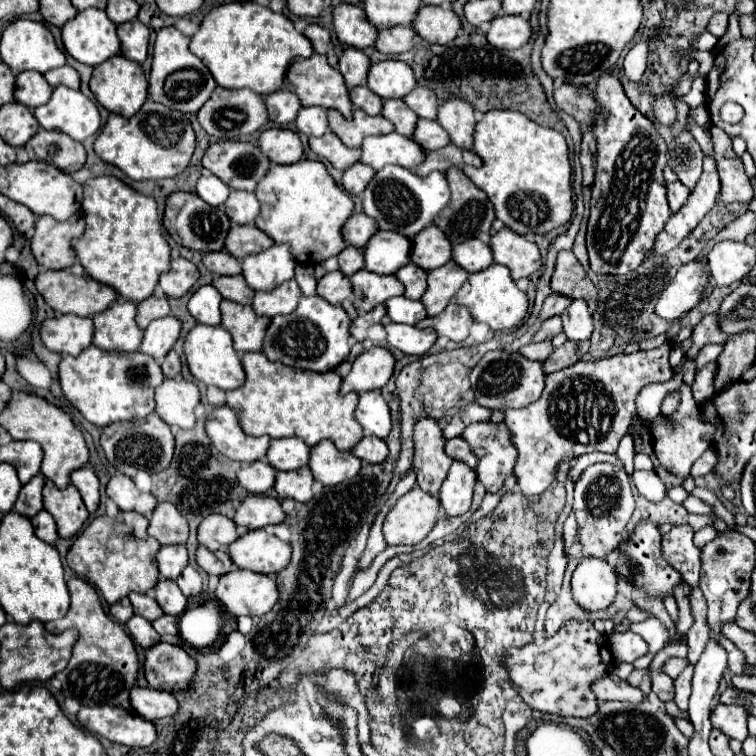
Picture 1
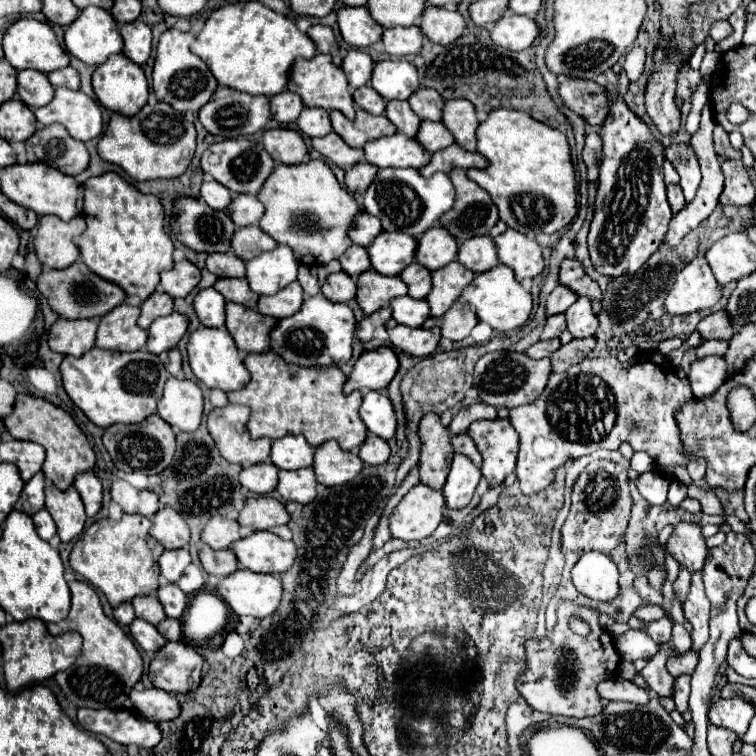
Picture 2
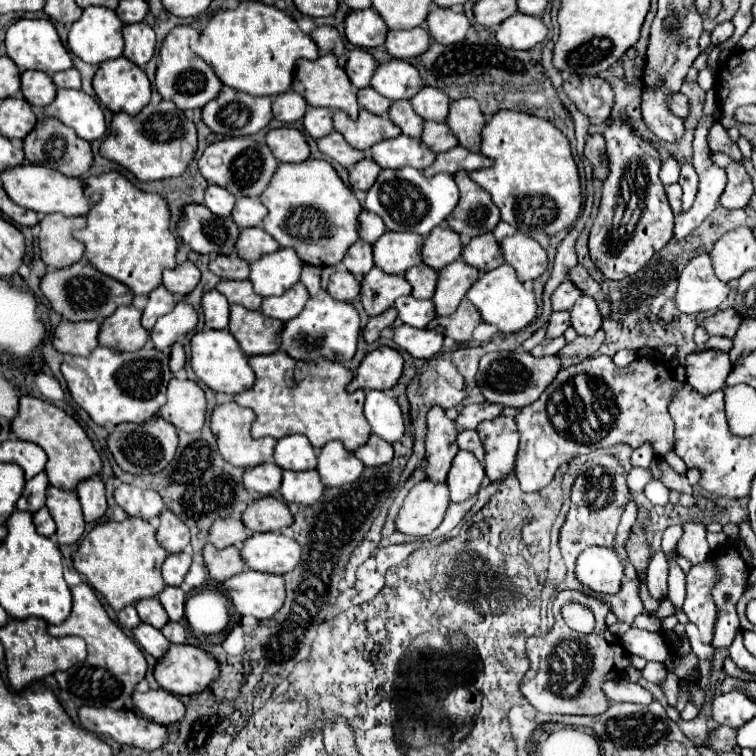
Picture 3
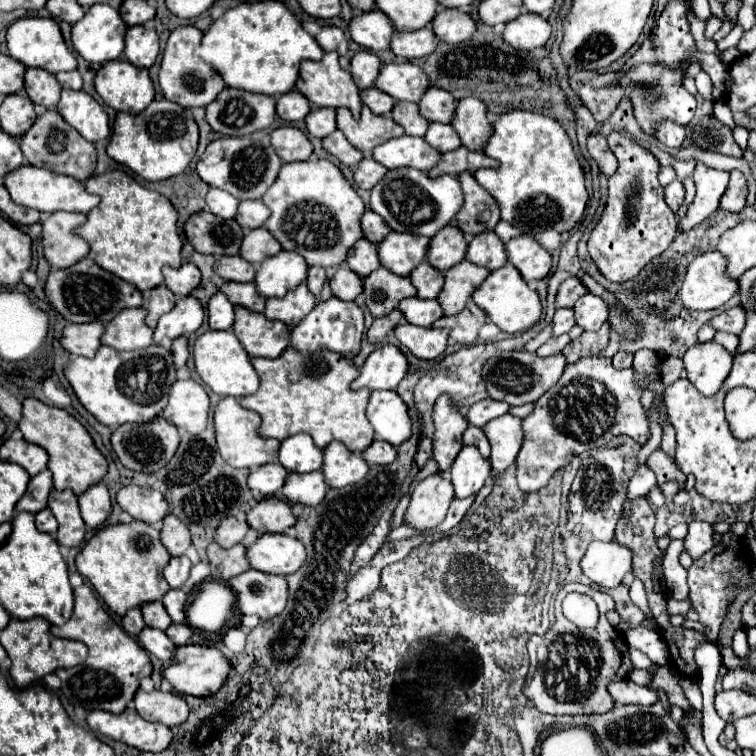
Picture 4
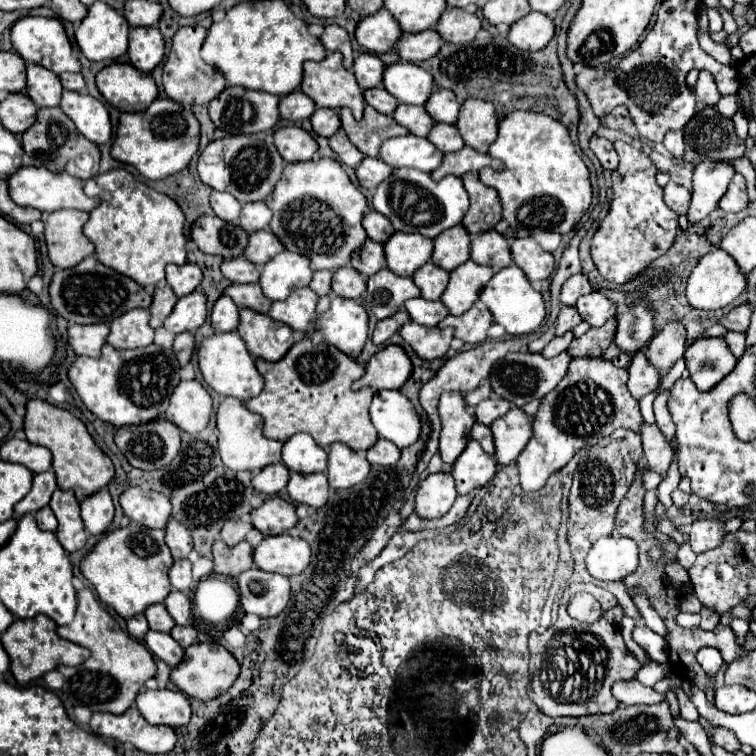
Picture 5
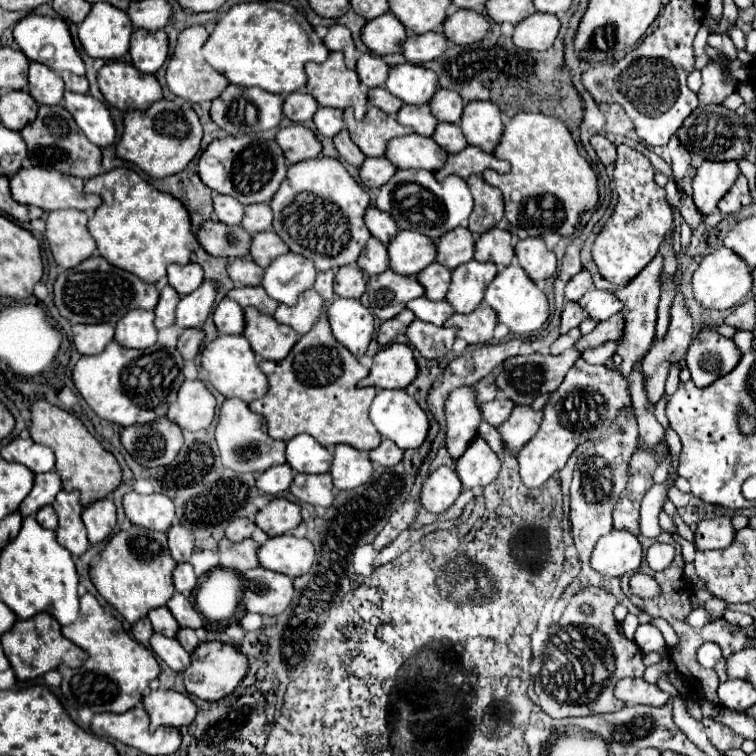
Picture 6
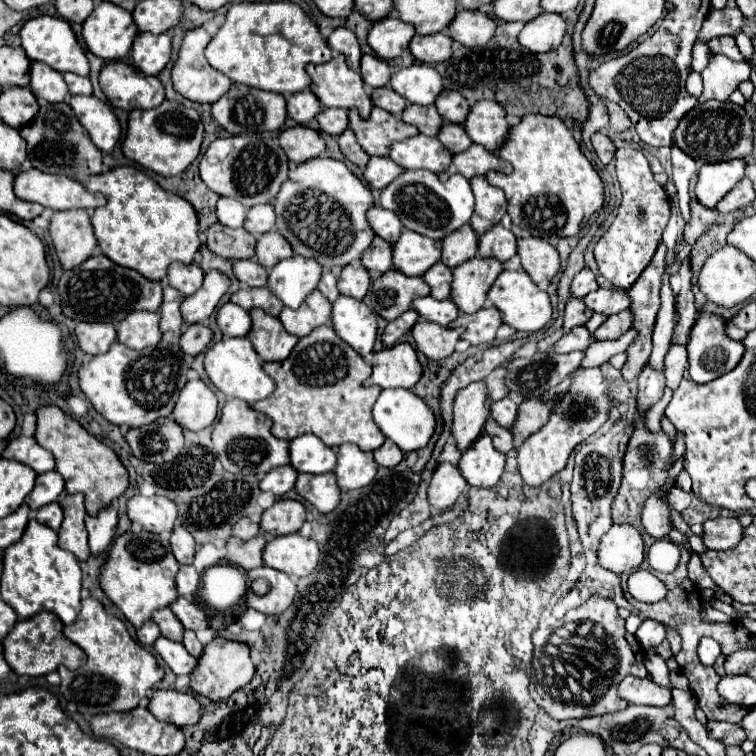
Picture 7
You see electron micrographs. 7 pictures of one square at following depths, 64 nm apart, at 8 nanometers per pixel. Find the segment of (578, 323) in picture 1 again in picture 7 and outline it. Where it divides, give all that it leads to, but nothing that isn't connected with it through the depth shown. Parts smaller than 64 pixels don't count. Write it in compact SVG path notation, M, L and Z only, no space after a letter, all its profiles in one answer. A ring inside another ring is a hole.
M600 288L596 292L590 292L586 298L584 298L586 306L592 308L594 312L602 312L606 316L610 314L618 314L626 308L630 308L628 304L628 292L624 290L618 290L618 288Z

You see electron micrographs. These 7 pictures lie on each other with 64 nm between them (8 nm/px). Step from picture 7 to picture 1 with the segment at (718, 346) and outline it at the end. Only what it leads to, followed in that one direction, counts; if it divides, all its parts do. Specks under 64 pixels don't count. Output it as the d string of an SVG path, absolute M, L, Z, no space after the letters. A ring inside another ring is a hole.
M710 362L704 368L696 370L694 384L692 384L692 394L694 394L694 400L698 404L706 402L708 398L712 398L716 394L716 388L712 388L712 376L716 376L716 362Z

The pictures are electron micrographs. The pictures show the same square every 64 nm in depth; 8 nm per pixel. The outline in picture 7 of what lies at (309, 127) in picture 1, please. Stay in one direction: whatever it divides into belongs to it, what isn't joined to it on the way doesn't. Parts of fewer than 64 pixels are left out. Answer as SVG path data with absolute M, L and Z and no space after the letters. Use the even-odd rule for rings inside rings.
M326 108L318 116L320 128L332 136L340 136L348 128L348 110L344 108Z

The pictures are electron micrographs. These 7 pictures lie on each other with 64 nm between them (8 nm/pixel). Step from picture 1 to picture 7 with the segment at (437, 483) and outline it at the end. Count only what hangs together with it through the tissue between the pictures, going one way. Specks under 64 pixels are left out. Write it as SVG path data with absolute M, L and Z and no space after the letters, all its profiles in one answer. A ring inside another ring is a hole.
M472 382L456 394L452 434L460 450L470 448L470 444L484 434L490 404L492 398L484 382Z

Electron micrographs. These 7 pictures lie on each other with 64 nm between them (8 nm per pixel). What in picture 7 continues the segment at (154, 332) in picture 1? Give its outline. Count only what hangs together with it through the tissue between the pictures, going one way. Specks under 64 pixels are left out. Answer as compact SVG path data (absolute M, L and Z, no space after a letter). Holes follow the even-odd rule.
M208 270L204 276L204 284L198 292L188 296L182 302L182 318L184 324L194 324L194 322L206 322L222 296L230 288L230 278L220 272L220 270Z

